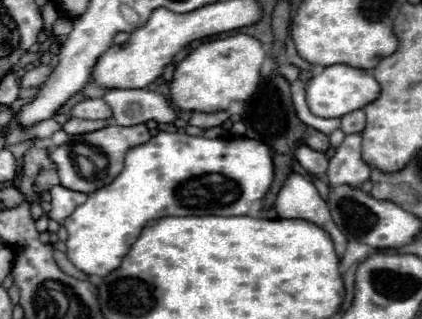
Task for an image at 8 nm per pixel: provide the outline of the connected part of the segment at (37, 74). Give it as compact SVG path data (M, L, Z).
M47 65L33 67L33 69L25 71L25 75L21 77L21 85L23 87L41 87L49 75L51 75L51 69Z

